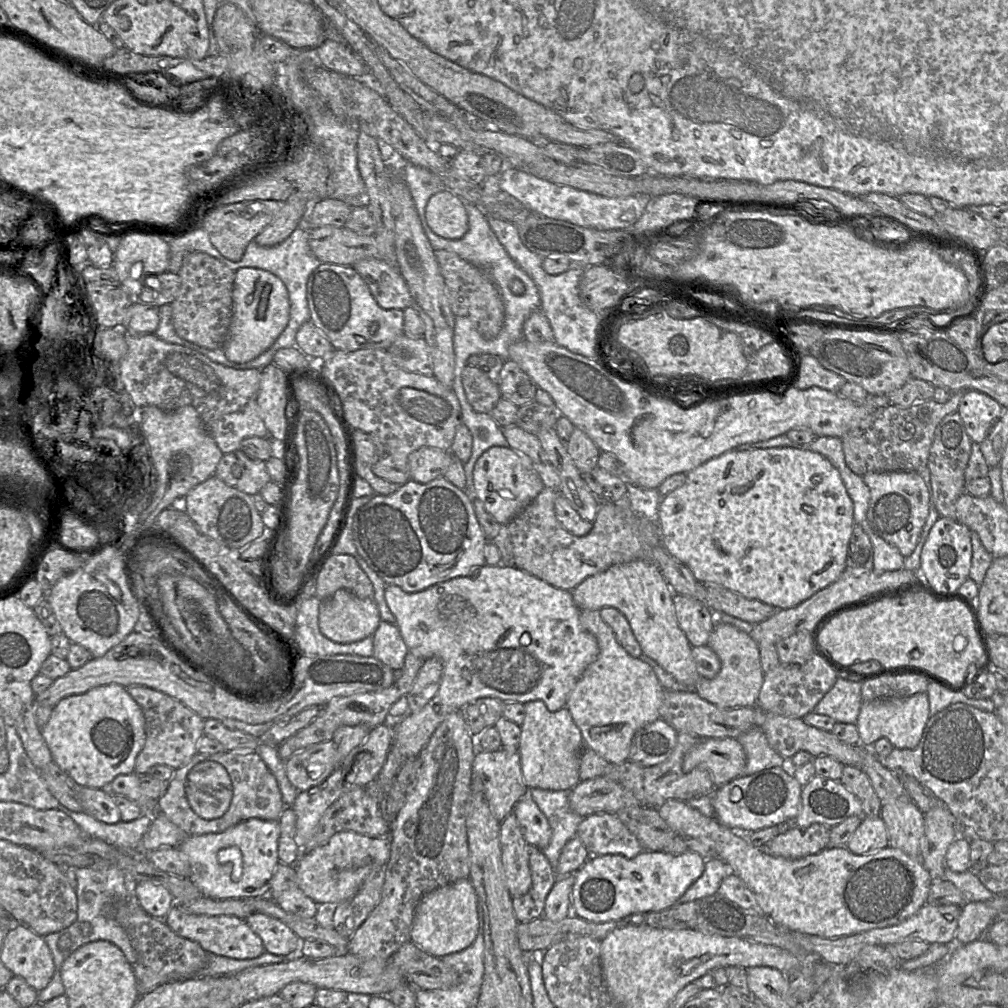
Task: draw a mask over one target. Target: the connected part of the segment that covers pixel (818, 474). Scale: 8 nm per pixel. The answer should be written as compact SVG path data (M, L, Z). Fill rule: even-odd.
M794 447L753 450L730 450L688 472L685 483L662 497L659 504L659 526L662 544L667 551L687 566L697 581L720 585L747 599L758 600L776 610L793 608L835 582L846 569L849 541L854 527L854 506L839 471L822 454Z

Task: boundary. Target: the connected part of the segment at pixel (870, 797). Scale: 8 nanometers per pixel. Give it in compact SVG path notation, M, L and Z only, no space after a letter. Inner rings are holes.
M844 766L840 782L860 800L863 817L880 815L882 802L875 793L868 776L861 769Z

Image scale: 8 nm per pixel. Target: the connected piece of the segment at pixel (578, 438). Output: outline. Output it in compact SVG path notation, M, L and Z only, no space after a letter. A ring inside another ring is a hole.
M574 428L566 444L566 449L581 474L590 472L598 467L600 450L579 428Z

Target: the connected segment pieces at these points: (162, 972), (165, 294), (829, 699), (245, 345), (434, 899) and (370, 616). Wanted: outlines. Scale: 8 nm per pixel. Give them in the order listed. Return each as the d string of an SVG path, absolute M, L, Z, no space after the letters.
M114 899L103 908L103 915L115 920L127 933L137 960L132 966L140 996L150 993L157 987L196 977L207 964L210 952L205 951L197 942L175 934L161 919L148 915L131 899Z
M164 272L145 279L137 301L154 306L171 304L178 296L181 279L178 273Z
M838 678L813 712L829 716L839 723L855 724L862 704L862 683Z
M240 268L235 272L232 289L233 315L223 344L226 358L245 363L266 351L285 329L290 312L285 284L274 274L257 268Z
M469 877L430 891L420 898L415 908L410 941L439 959L462 951L469 947L477 936L479 909L478 896Z
M346 589L321 600L319 606L320 632L337 643L352 643L372 636L380 621L373 598L361 599Z

